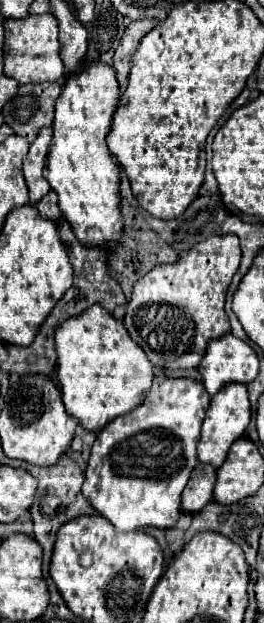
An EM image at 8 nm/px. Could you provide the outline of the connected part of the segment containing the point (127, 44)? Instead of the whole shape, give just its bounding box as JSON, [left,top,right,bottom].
[114,19,154,91]

